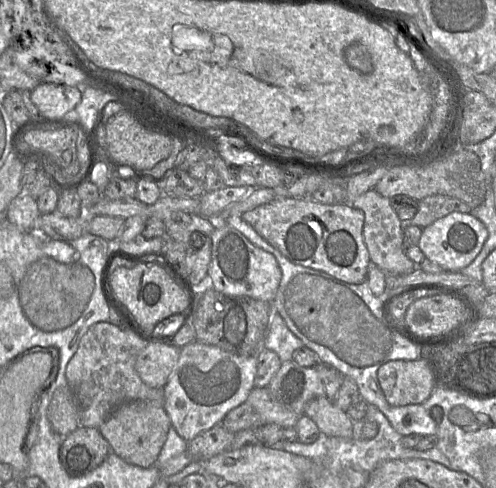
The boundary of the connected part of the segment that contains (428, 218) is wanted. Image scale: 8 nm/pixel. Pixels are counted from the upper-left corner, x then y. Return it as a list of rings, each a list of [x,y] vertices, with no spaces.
[[[437,194],[420,200],[415,216],[410,222],[403,223],[415,225],[423,229],[452,212],[470,213],[470,211],[471,208],[466,202]]]

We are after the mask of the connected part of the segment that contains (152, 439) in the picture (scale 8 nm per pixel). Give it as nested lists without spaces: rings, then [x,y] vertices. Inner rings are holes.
[[[135,400],[120,405],[98,430],[118,457],[130,464],[148,468],[155,465],[171,426],[163,404]]]

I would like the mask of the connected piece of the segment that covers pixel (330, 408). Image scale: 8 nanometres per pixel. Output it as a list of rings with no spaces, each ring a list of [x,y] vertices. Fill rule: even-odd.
[[[326,396],[309,401],[304,415],[313,420],[322,434],[331,437],[353,437],[353,421]]]

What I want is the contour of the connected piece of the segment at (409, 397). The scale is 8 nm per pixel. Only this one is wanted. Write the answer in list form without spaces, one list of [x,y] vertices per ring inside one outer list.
[[[425,359],[395,360],[378,370],[379,385],[392,406],[420,404],[426,401],[435,388],[435,376]]]

